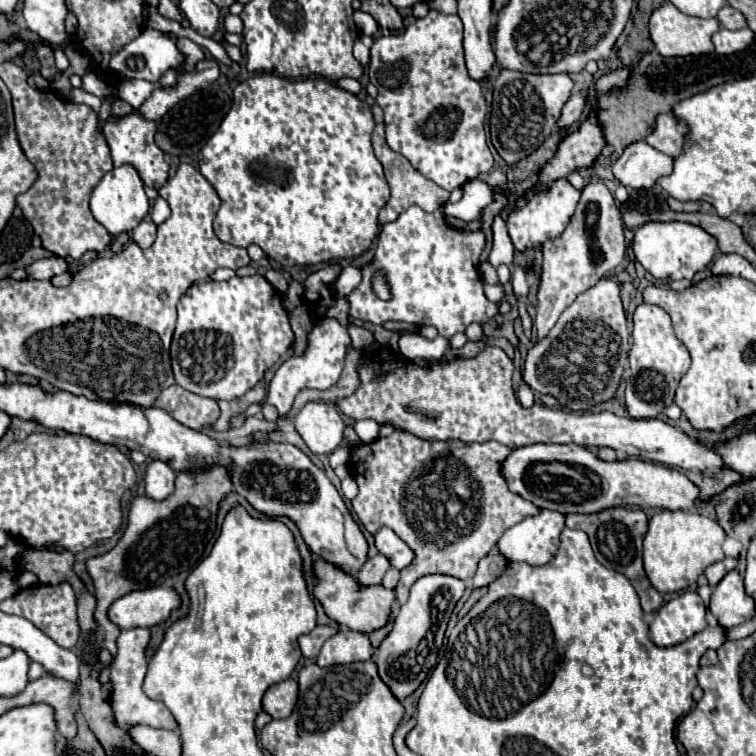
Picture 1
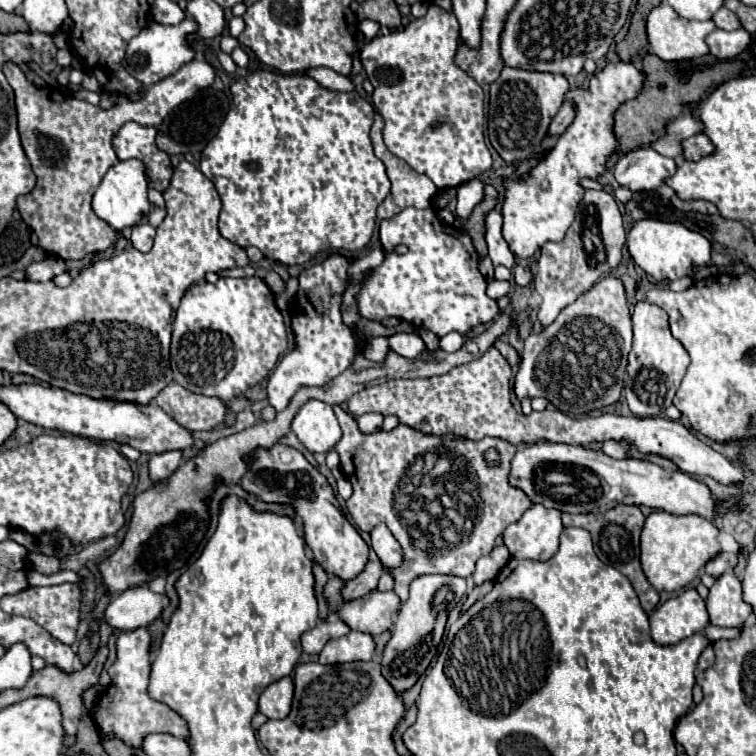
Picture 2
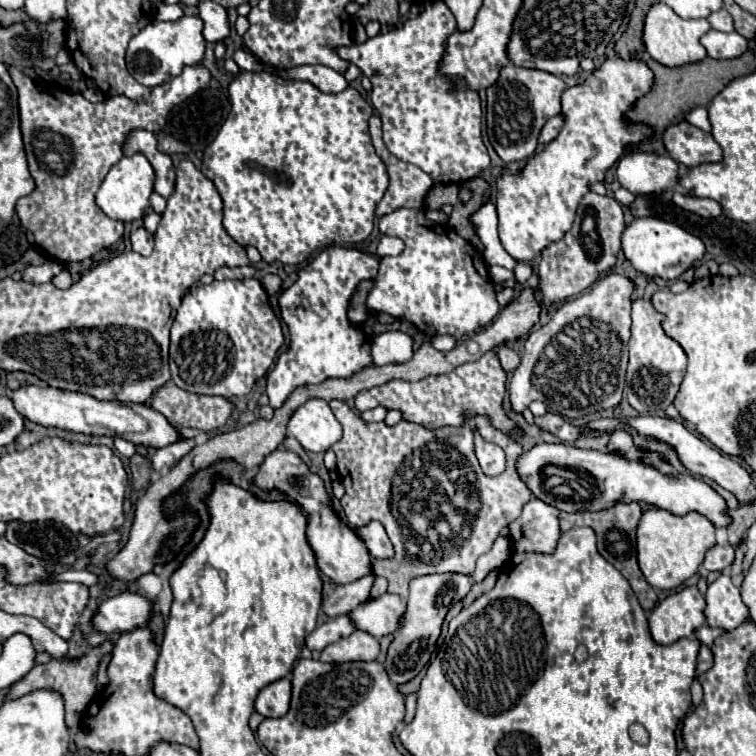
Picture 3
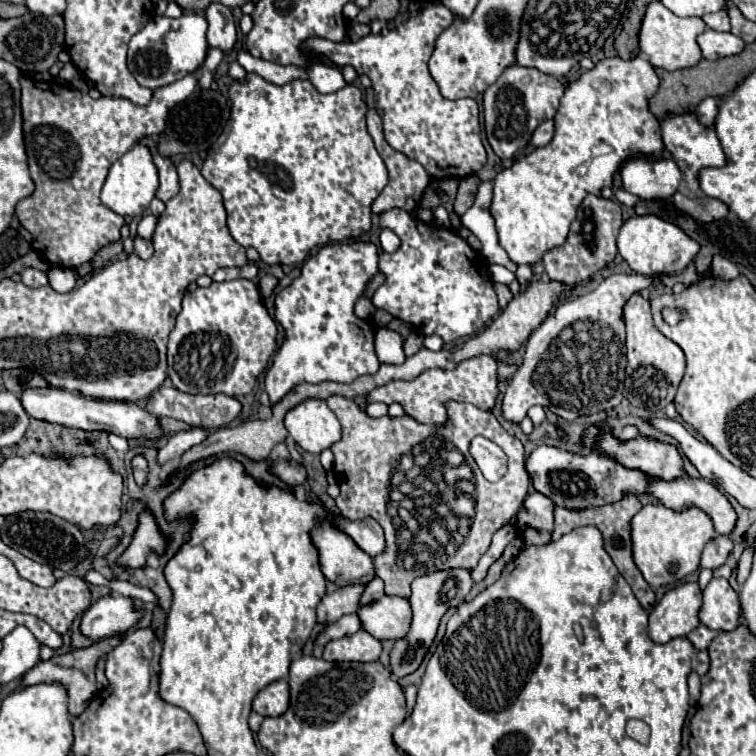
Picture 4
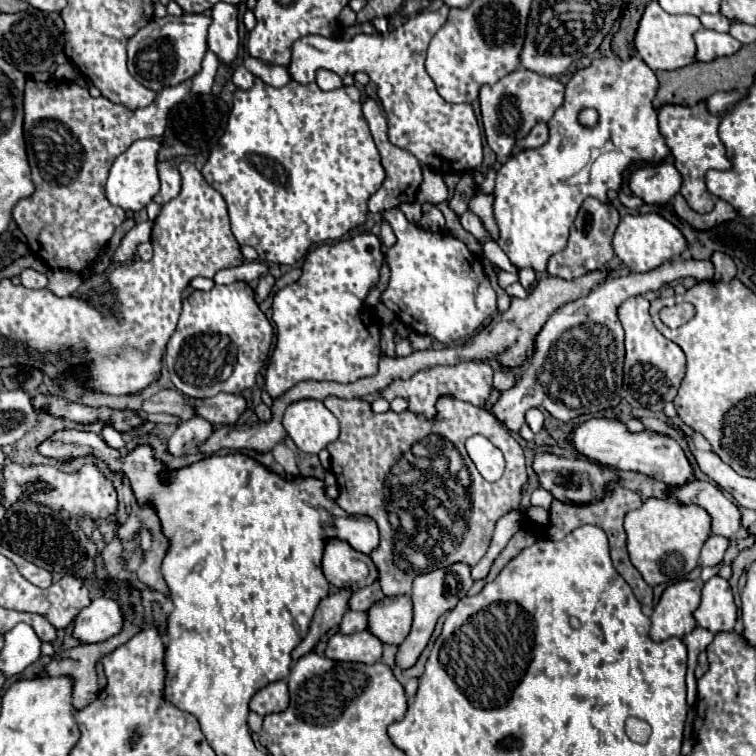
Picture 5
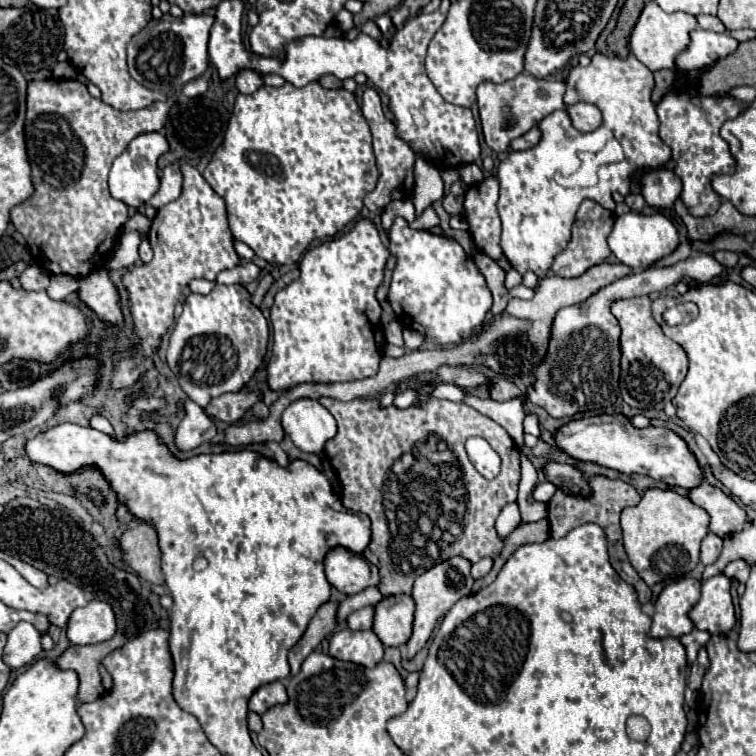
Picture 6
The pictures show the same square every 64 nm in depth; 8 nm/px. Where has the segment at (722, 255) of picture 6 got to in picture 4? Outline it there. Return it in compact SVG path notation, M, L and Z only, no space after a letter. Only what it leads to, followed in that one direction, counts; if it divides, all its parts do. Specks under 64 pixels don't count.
M716 254L716 256L712 258L712 274L714 274L716 278L720 278L720 280L732 280L732 278L738 276L738 268L736 268L736 264L732 264L730 260L726 260L724 256Z

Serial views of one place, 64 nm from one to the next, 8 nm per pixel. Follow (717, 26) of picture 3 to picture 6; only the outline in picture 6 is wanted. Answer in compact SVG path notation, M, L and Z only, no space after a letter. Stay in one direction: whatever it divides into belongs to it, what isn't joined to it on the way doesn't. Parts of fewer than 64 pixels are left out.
M700 14L700 16L696 16L696 20L698 20L698 26L700 26L702 30L724 32L724 24L722 24L716 16L704 16L704 14Z

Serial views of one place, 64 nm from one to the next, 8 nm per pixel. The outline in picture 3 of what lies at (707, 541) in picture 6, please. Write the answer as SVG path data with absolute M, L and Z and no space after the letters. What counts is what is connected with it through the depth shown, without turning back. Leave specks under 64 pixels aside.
M714 544L706 552L702 568L708 570L708 572L710 570L724 570L724 568L728 568L732 564L732 560L734 560L734 548L730 544L726 544L726 546Z

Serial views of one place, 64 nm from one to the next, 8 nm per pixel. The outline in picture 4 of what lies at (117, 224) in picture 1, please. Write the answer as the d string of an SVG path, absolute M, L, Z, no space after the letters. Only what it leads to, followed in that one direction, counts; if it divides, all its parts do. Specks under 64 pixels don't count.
M138 142L112 164L100 198L108 208L116 210L122 216L140 216L150 206L152 198L156 196L156 190L158 190L158 170L152 162L152 150Z

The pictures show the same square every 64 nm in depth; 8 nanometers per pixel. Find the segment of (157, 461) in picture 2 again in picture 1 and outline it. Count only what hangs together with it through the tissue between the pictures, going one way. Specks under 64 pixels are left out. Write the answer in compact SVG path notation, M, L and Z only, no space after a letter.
M152 460L148 464L148 470L146 470L146 494L150 498L166 498L172 490L174 490L174 478L176 478L176 472L174 468L168 464L168 462L162 462L162 460Z

